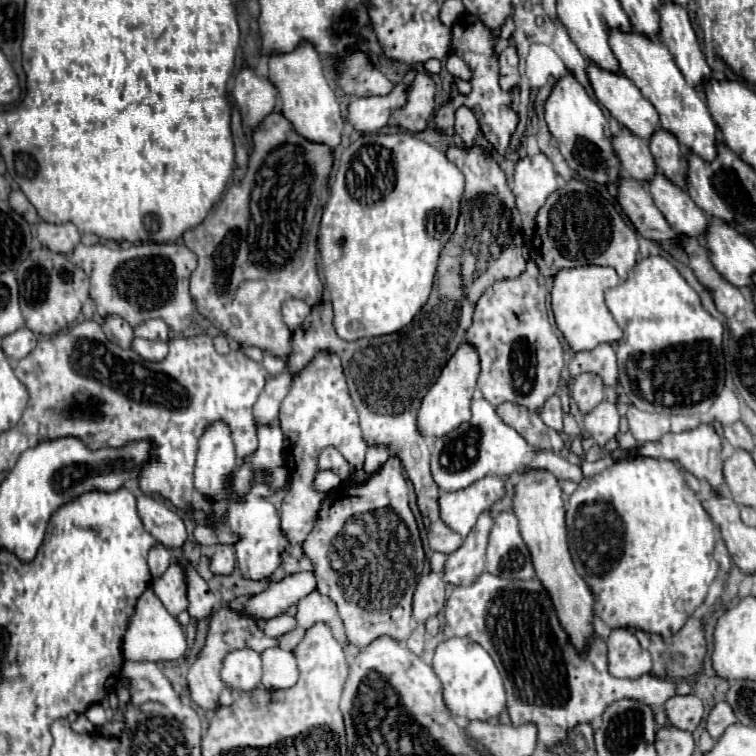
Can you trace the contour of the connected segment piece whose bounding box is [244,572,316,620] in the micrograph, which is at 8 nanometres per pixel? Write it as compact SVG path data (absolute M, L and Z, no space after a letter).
M302 572L284 578L282 582L270 584L268 590L250 598L244 606L244 612L252 618L274 618L284 614L288 608L296 606L296 602L310 592L316 590L316 576L314 572Z

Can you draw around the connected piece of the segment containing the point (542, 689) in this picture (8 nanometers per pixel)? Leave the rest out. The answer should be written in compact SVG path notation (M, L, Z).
M482 572L474 584L454 586L444 614L446 624L442 632L446 638L466 636L492 656L504 678L512 724L532 722L538 728L538 742L548 748L558 746L566 738L568 728L578 722L600 718L614 700L642 700L644 704L650 704L650 708L660 710L664 702L676 694L672 680L656 678L654 674L644 674L634 680L610 676L606 642L596 632L590 638L588 648L578 652L576 658L568 634L558 622L554 604L538 578L502 580L500 576Z

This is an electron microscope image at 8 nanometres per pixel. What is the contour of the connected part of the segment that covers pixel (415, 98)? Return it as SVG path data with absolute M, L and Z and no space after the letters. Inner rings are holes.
M418 72L412 86L408 88L408 98L394 116L390 116L388 126L402 126L410 132L426 130L430 116L436 112L436 84L428 72Z

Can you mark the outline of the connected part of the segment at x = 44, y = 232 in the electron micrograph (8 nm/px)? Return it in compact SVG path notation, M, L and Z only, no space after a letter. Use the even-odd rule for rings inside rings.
M40 222L36 232L38 232L38 240L46 248L50 248L52 252L58 252L58 254L72 254L72 250L80 244L80 232L72 222L68 222L68 224Z

